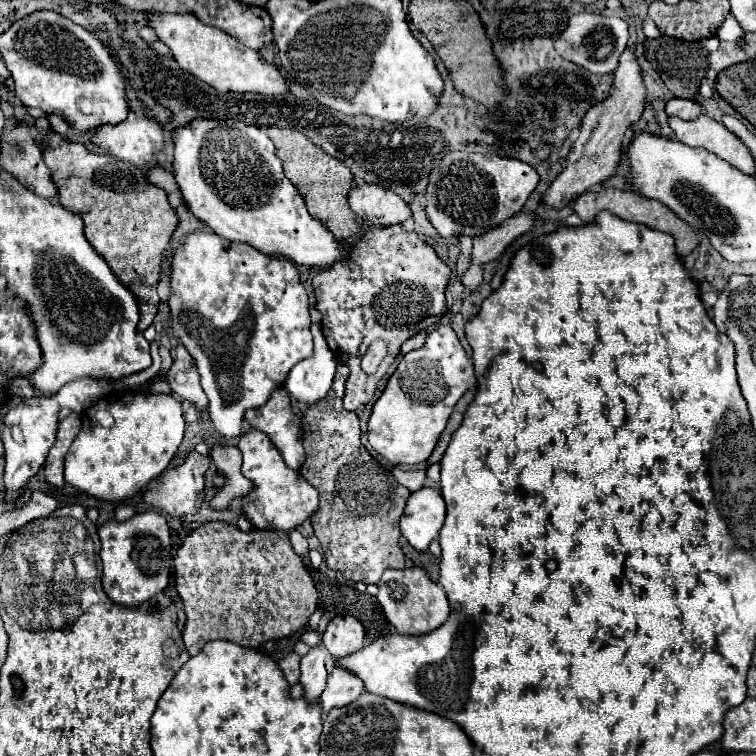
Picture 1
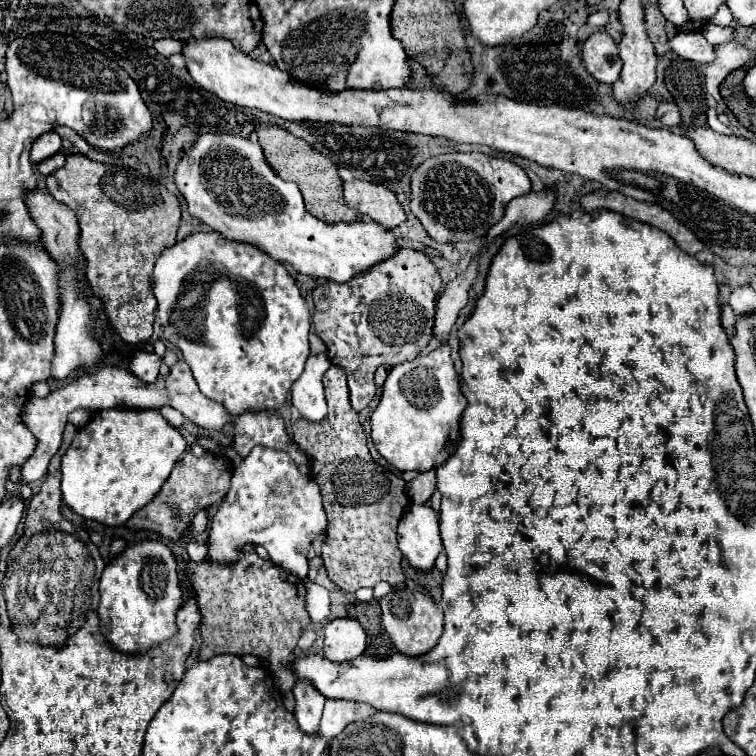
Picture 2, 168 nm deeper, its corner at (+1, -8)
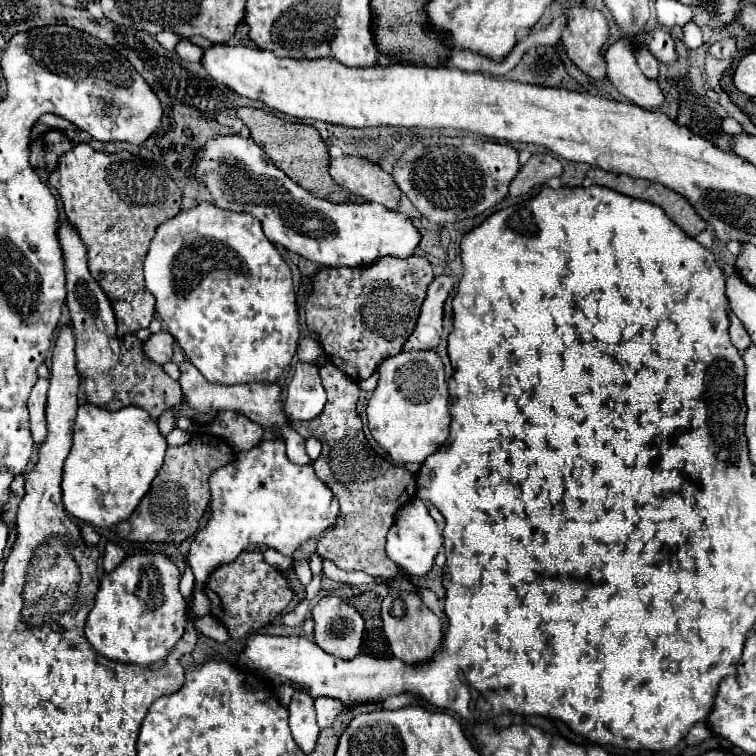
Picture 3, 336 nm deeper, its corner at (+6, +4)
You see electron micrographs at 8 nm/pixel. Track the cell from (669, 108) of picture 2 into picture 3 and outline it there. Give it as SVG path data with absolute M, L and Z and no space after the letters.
M614 42L604 52L606 58L606 74L608 80L618 88L620 94L624 94L630 102L634 102L640 108L660 108L664 102L664 94L656 80L648 80L640 68L636 66L634 54L630 50L630 44L626 42Z

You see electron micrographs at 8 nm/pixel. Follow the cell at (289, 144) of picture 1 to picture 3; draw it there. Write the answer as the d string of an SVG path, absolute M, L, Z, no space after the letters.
M240 108L238 118L250 128L250 136L268 154L268 158L276 166L280 166L298 186L302 186L304 190L308 190L316 198L324 198L324 200L338 202L338 204L340 202L354 202L354 194L350 194L346 188L338 186L330 178L330 174L328 174L328 164L330 164L328 148L322 142L316 128L282 120L276 114L266 112L266 110L258 110L258 108Z

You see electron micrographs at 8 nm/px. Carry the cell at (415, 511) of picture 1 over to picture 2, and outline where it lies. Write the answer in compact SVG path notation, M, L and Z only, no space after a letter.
M411 504L403 514L397 530L399 550L419 572L431 572L443 550L439 534L439 516L431 506Z

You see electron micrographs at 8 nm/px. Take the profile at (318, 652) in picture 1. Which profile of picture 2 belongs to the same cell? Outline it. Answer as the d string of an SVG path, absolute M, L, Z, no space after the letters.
M295 684L293 694L297 700L295 720L305 734L319 734L319 720L323 712L325 698L319 692L313 692L309 684Z

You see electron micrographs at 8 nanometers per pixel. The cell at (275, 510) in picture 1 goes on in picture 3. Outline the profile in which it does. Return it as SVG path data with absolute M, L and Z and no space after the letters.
M264 440L258 446L250 448L248 452L238 452L236 460L232 464L226 464L218 468L210 476L210 490L212 490L212 502L210 502L210 520L204 530L200 530L190 546L190 566L196 578L196 588L202 588L210 572L224 562L232 562L238 558L242 550L248 550L248 546L268 546L278 550L284 556L294 556L294 552L310 538L318 538L324 534L330 526L334 526L338 516L338 500L334 494L316 478L314 468L308 466L296 466L288 460L284 440Z

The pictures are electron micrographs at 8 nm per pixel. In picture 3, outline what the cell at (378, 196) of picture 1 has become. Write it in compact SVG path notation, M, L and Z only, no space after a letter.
M342 156L330 162L330 176L342 188L366 198L368 202L378 202L388 210L396 210L400 204L400 188L378 164L354 156Z

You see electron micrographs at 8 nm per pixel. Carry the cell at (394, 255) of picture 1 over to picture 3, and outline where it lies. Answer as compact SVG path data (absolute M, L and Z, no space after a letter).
M386 256L368 268L322 268L312 278L306 324L318 334L328 360L352 380L362 382L384 358L402 352L432 280L432 266L422 256L404 260Z

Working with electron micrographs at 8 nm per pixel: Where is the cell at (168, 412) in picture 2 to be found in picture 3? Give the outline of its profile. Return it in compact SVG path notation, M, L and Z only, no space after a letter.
M162 412L162 418L158 418L158 428L166 436L170 430L174 430L174 420L176 416L172 412Z

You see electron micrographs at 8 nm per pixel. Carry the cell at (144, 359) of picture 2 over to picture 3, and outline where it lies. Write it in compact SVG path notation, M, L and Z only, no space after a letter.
M158 332L152 334L144 344L142 344L142 352L144 356L154 362L154 364L166 364L172 358L172 342L174 338L168 332Z

